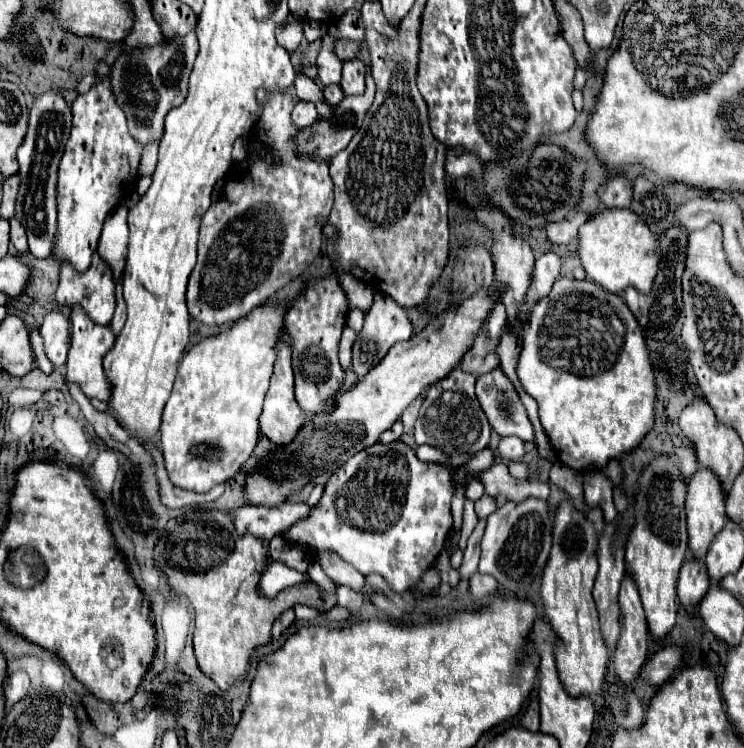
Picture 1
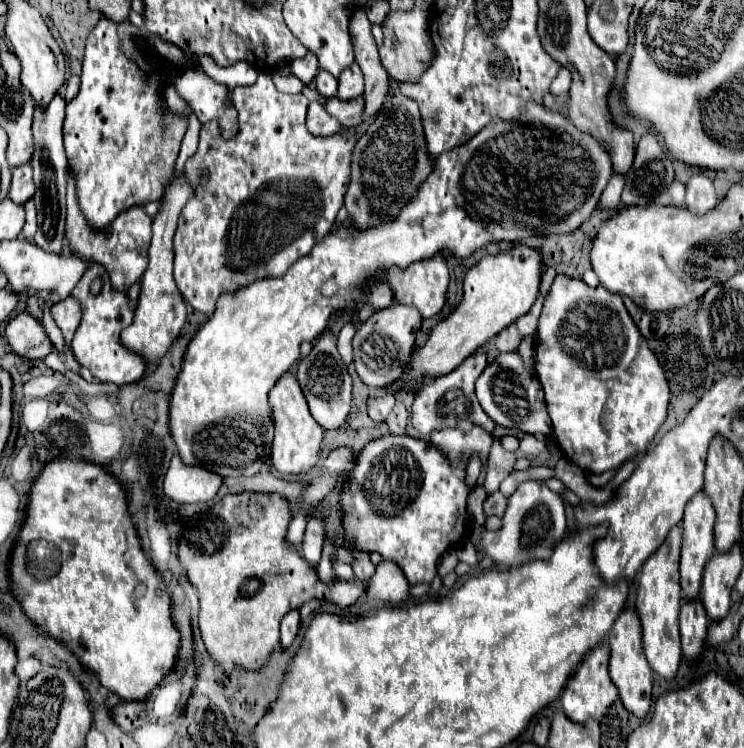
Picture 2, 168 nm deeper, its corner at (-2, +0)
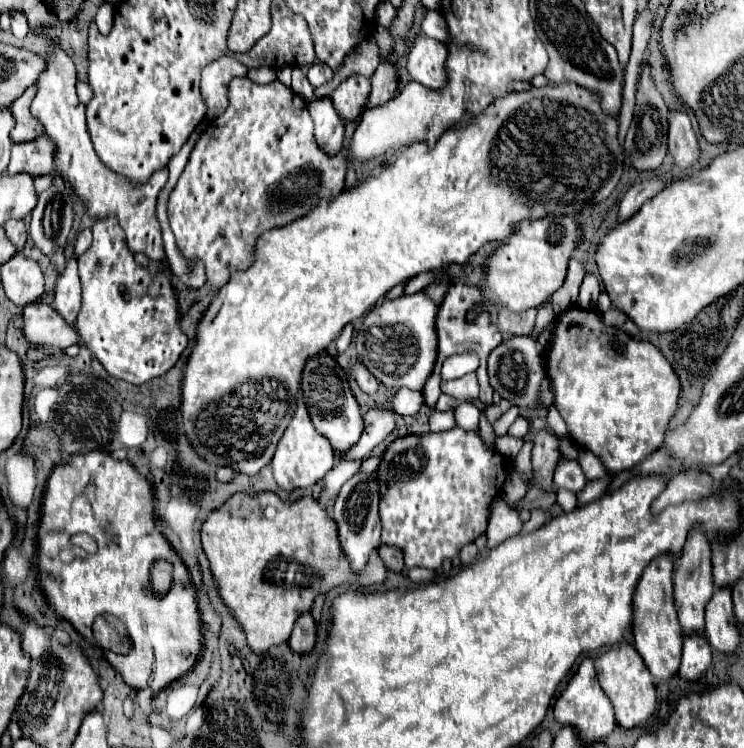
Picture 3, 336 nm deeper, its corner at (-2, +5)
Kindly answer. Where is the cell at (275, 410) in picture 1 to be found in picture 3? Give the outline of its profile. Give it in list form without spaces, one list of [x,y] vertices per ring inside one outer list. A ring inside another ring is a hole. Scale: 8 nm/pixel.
[[[300,402],[298,408],[296,408],[296,414],[290,422],[290,426],[286,428],[282,440],[278,442],[278,448],[276,448],[276,454],[272,458],[272,470],[274,470],[274,480],[276,484],[286,490],[286,492],[292,492],[296,488],[308,488],[308,486],[314,486],[316,482],[320,482],[332,468],[334,468],[334,460],[336,460],[336,454],[334,454],[334,448],[330,446],[330,442],[326,438],[322,438],[312,422],[310,422],[310,416],[308,416],[308,410],[306,406]]]

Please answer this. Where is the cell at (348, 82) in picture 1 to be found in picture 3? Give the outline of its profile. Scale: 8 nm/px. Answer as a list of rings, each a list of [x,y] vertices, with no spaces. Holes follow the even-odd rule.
[[[352,76],[334,90],[332,104],[342,120],[354,122],[366,110],[368,96],[370,96],[370,78]]]

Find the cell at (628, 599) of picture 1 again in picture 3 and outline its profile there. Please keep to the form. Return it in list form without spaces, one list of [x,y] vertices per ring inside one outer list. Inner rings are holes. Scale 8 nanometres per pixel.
[[[620,642],[618,646],[604,650],[600,656],[596,656],[594,668],[596,668],[596,676],[598,676],[602,690],[606,692],[606,696],[610,698],[610,702],[614,706],[616,724],[620,728],[630,730],[634,726],[640,726],[654,714],[654,710],[656,710],[656,686],[652,682],[652,676],[646,668],[644,660],[640,658],[640,654],[636,652],[634,646],[630,646],[628,642]]]

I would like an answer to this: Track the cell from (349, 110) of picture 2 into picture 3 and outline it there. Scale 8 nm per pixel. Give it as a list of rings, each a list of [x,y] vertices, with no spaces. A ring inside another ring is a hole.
[[[386,58],[380,60],[380,66],[376,68],[372,76],[372,94],[370,94],[370,108],[382,106],[388,100],[394,98],[400,86],[400,74],[398,66],[394,62],[386,62]]]

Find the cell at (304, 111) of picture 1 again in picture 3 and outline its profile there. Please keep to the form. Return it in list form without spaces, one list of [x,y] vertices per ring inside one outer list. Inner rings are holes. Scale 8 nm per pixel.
[[[328,98],[312,102],[310,114],[314,120],[314,140],[318,148],[322,148],[328,156],[338,154],[344,140],[344,120],[338,116],[332,102]]]

